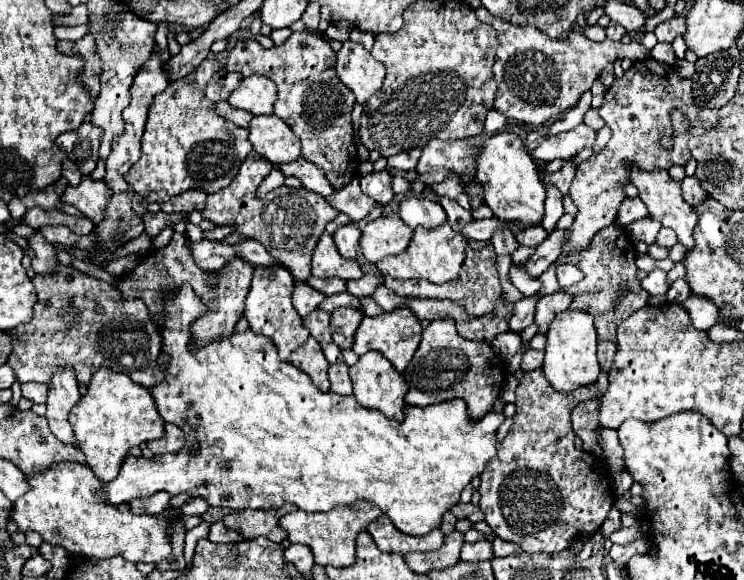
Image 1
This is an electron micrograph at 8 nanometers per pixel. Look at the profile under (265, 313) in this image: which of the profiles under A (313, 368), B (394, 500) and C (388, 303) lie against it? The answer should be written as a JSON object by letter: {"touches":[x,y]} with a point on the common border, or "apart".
{"A":{"touches":[298,347]},"B":{"touches":[271,341]},"C":"apart"}

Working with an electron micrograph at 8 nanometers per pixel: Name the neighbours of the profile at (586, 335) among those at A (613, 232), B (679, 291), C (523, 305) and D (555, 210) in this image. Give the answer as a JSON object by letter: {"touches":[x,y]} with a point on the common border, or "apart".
{"A":{"touches":[592,320]},"B":"apart","C":"apart","D":"apart"}

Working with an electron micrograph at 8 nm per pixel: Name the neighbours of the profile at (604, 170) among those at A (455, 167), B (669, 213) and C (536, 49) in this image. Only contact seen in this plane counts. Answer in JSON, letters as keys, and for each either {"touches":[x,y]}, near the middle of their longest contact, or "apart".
{"A":"apart","B":{"touches":[644,169]},"C":{"touches":[641,59]}}

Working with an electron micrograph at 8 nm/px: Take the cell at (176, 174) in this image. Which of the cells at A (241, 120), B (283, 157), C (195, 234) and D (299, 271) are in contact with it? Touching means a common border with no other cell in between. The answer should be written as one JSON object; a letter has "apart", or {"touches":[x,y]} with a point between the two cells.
{"A":{"touches":[228,119]},"B":{"touches":[250,141]},"C":"apart","D":{"touches":[232,179]}}

